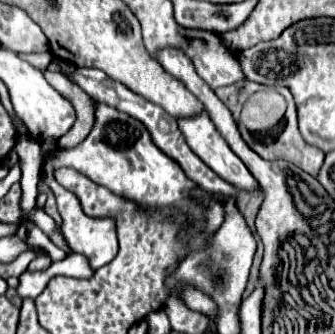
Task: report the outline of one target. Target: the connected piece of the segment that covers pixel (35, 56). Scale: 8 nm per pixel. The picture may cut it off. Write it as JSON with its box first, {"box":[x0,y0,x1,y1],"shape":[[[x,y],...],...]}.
{"box":[21,53,51,71],"shape":[[[31,53],[31,55],[21,55],[21,59],[29,61],[31,65],[35,65],[35,67],[41,69],[41,71],[45,71],[45,67],[47,67],[49,61],[51,61],[51,55],[49,55],[49,53]]]}

